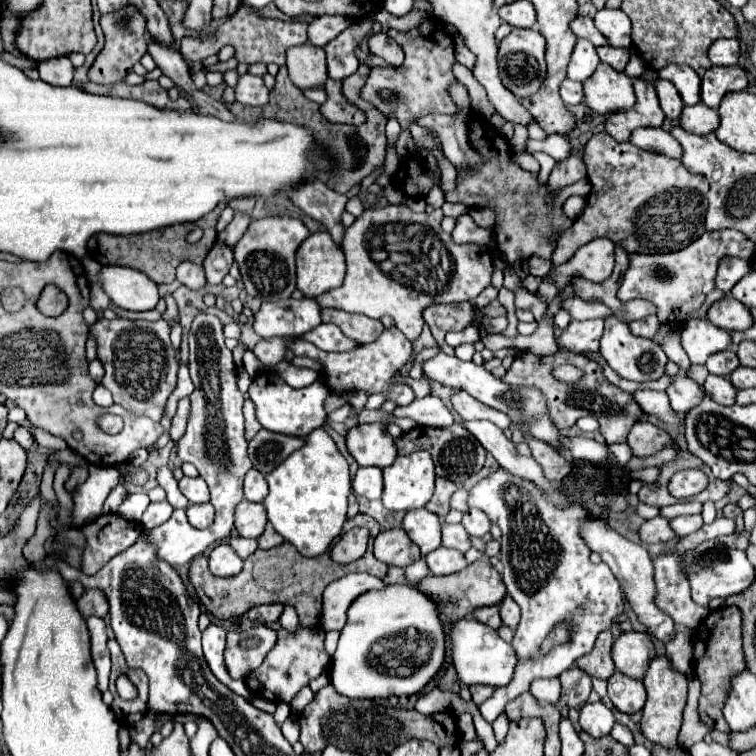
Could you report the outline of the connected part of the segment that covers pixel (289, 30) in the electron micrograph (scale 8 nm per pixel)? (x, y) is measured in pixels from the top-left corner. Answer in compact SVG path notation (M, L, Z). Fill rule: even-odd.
M242 4L238 8L238 12L222 22L212 34L202 36L202 38L184 38L180 42L180 52L186 56L186 60L190 60L194 66L190 72L198 70L198 64L206 58L206 56L214 56L218 54L224 46L234 46L236 50L236 60L244 62L244 64L256 64L256 62L264 62L264 64L278 64L284 66L286 64L286 50L296 46L296 44L306 44L308 36L306 36L306 28L308 24L304 20L280 20L280 18L266 18L260 16L256 10L252 10L248 4Z

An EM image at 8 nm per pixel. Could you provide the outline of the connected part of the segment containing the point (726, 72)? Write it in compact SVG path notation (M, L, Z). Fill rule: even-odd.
M712 66L706 70L700 86L700 98L706 106L718 108L728 92L746 90L748 78L740 66Z

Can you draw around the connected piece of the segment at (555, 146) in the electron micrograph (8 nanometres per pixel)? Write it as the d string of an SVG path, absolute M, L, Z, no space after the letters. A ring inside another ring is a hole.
M558 134L548 136L546 140L528 140L528 150L530 152L542 150L548 156L552 156L556 162L562 162L562 160L566 160L572 154L572 146L570 146L568 138L566 136L558 136Z

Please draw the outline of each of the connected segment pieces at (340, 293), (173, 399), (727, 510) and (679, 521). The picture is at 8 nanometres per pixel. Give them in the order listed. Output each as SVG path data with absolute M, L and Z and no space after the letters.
M370 206L364 210L356 222L346 228L342 238L342 250L346 254L346 278L340 288L324 292L318 296L320 306L344 310L350 314L364 314L368 318L380 320L382 316L392 316L396 328L408 338L416 340L422 332L424 320L422 310L430 304L440 302L472 302L486 286L492 282L492 254L488 248L478 244L460 244L456 246L450 234L444 234L440 228L442 210L416 214L408 206Z
M180 364L180 370L178 370L178 384L174 388L174 392L170 394L168 398L168 404L166 404L166 410L168 410L168 416L172 418L174 412L176 412L176 406L178 406L178 400L188 396L190 392L194 390L194 384L190 380L190 374L188 374L188 364Z
M726 504L724 510L722 510L722 514L724 514L726 518L736 518L736 526L738 526L736 532L742 532L744 522L742 522L742 510L740 510L738 504Z
M678 516L678 518L670 520L670 524L678 536L686 536L690 532L700 530L704 522L702 522L702 516Z

